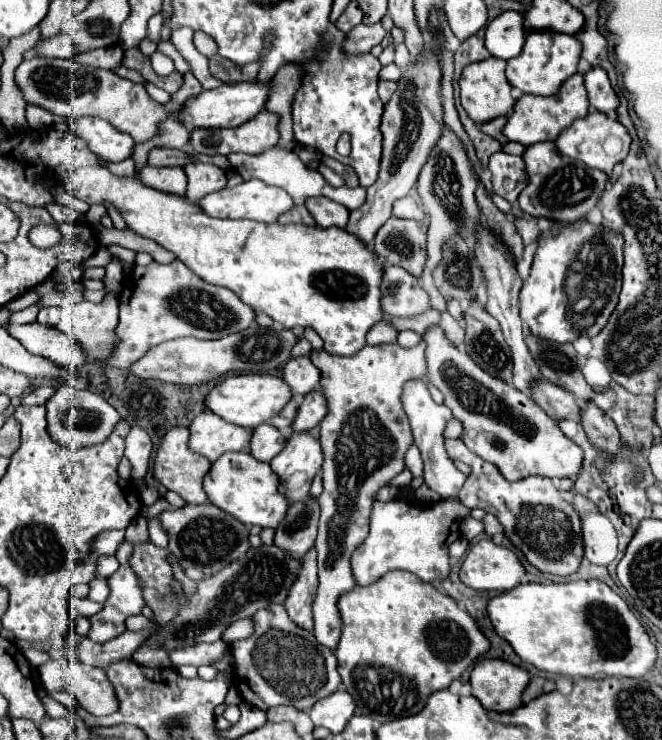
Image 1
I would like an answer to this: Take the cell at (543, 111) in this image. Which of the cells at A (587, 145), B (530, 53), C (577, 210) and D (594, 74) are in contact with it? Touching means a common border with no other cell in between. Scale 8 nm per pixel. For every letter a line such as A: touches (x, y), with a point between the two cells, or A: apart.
A: touches (571, 123)
B: touches (551, 95)
C: touches (540, 142)
D: touches (586, 91)

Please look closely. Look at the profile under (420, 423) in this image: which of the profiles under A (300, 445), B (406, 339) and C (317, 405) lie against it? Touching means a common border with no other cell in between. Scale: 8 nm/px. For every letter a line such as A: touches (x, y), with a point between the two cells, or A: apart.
A: apart
B: apart
C: apart

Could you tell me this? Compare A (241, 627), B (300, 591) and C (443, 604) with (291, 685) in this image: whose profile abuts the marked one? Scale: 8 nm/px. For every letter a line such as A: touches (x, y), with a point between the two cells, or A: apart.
A: touches (248, 636)
B: touches (293, 620)
C: touches (337, 669)

